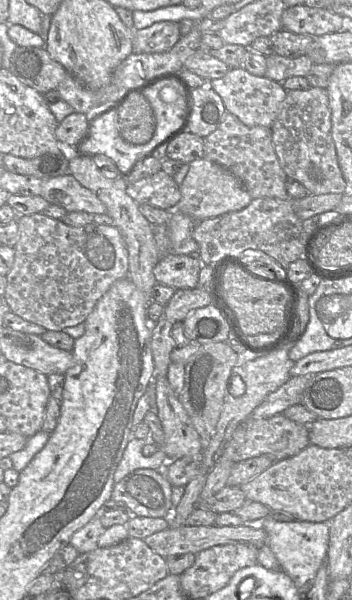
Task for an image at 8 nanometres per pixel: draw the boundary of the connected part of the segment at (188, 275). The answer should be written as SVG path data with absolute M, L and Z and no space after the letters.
M166 254L156 264L153 274L158 284L171 287L174 290L193 289L197 287L202 267L200 258Z

